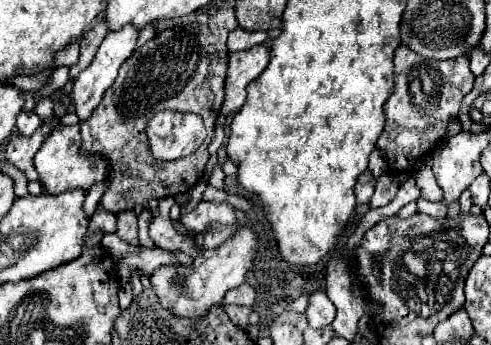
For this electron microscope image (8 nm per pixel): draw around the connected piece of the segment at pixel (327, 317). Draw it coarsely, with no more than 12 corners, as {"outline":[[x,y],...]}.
{"outline":[[321,290],[311,294],[305,310],[313,328],[335,320],[335,304]]}

